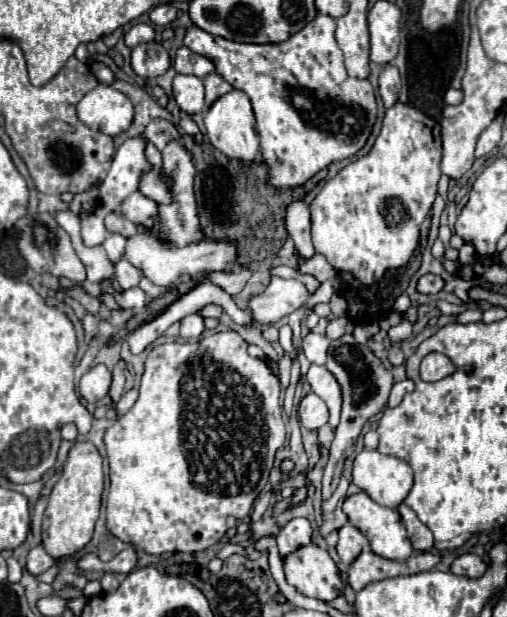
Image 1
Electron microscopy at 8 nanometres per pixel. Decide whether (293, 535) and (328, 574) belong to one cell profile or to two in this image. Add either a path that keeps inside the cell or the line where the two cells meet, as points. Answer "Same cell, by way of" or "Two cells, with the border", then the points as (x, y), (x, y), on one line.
Two cells, with the border (283, 560), (287, 557), (287, 554), (294, 553), (295, 550), (301, 549), (302, 547), (305, 547), (306, 545), (313, 543)

